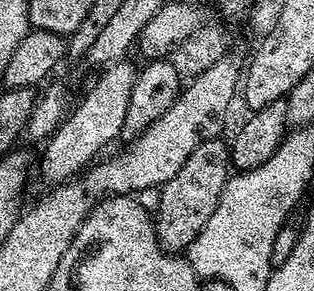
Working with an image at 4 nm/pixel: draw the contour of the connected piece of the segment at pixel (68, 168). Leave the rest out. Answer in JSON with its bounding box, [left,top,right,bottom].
[41,59,138,186]

